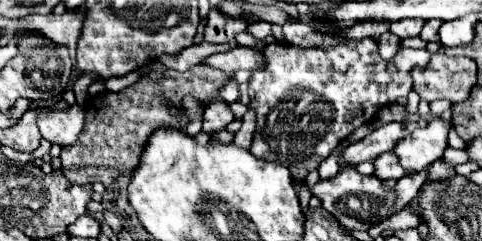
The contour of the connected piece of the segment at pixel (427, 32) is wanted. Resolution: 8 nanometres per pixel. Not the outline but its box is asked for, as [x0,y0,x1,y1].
[420,20,442,42]

